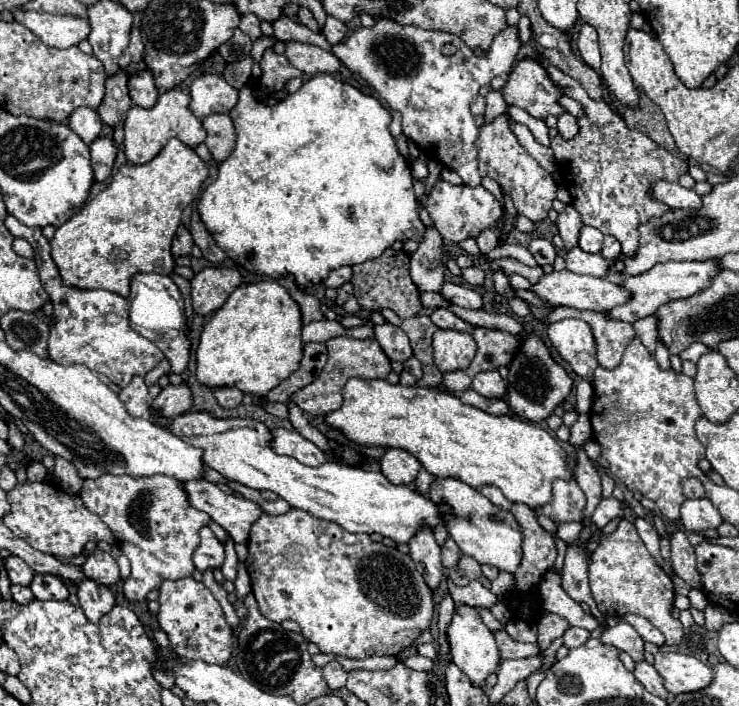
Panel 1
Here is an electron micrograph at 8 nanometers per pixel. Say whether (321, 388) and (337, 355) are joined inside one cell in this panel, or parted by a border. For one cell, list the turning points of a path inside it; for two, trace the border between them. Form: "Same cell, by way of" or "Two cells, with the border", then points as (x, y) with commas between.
Same cell, by way of (324, 391)

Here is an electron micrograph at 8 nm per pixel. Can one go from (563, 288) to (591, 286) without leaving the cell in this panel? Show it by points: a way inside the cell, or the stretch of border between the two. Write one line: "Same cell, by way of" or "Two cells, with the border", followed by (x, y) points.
Same cell, by way of (576, 285)

